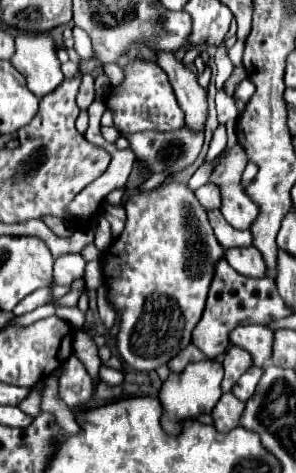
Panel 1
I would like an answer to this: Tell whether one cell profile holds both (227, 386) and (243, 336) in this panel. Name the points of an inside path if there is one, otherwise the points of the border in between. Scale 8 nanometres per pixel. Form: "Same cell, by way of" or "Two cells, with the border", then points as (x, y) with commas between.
Two cells, with the border (230, 345), (238, 346), (241, 347), (243, 350), (246, 350), (251, 355), (253, 365)

